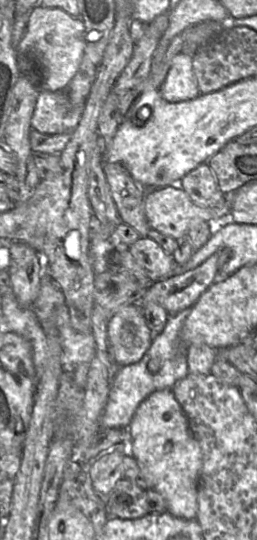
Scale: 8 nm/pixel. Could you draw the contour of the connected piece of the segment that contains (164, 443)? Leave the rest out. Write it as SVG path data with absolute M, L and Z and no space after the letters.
M158 390L143 400L126 428L126 454L131 455L147 483L166 501L166 511L177 518L197 518L198 482L202 451L190 431L188 419L171 390Z

